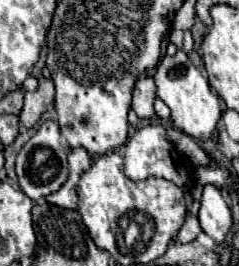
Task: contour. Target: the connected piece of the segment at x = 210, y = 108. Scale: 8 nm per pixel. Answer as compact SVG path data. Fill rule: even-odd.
M177 51L173 57L165 55L157 63L155 85L157 97L163 99L165 105L171 109L171 119L177 129L185 131L197 141L205 141L213 135L217 121L221 117L221 99L211 91L207 79L197 71L197 67L191 63L185 51Z

